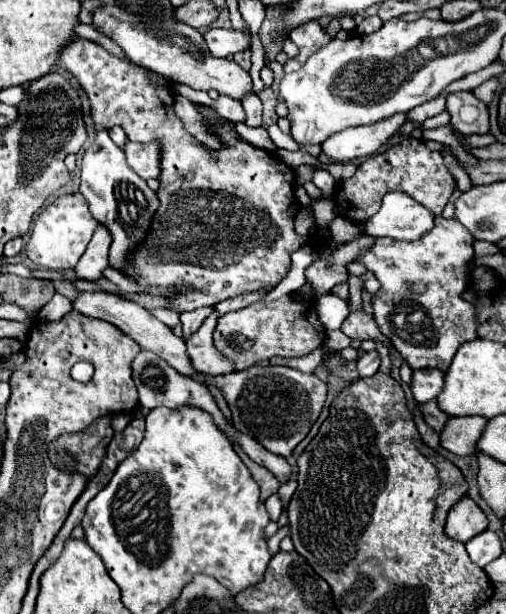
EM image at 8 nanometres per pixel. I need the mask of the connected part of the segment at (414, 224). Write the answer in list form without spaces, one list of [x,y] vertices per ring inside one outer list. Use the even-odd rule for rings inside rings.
[[[403,192],[385,194],[375,216],[365,222],[365,234],[393,240],[417,240],[433,228],[433,214]]]

